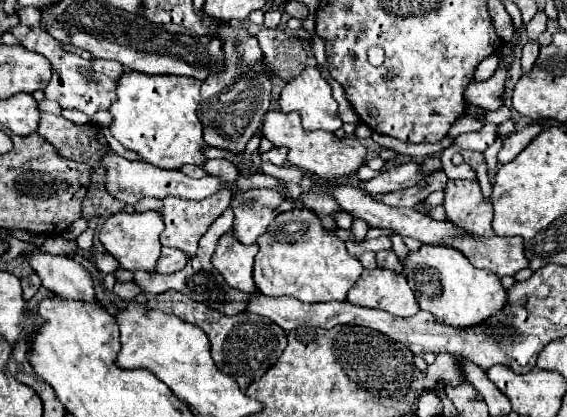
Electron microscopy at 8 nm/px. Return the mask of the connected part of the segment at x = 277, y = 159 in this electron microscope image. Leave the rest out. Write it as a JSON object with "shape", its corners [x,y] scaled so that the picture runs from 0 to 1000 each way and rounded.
{"shape":[[[481,353],[478,362],[464,367],[460,381],[464,381],[464,386],[474,386],[474,391],[481,391],[481,396],[503,396],[503,386],[506,386],[506,357],[499,357],[499,353]]]}

